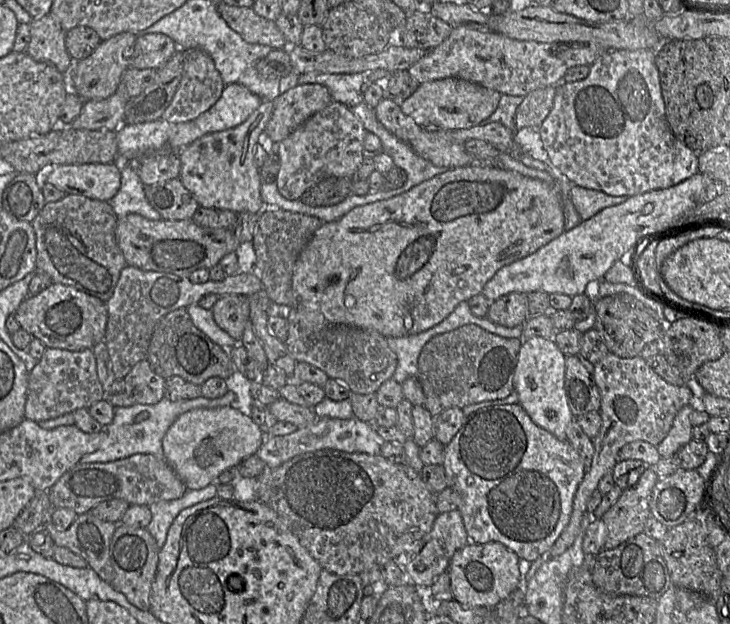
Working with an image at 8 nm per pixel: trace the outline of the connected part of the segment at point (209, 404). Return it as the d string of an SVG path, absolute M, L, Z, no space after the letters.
M228 390L225 395L215 399L200 396L195 399L172 401L164 397L158 403L152 405L135 403L129 407L115 407L113 421L104 427L107 434L106 439L102 442L98 450L84 455L79 462L106 463L139 453L163 457L163 436L181 414L197 408L217 408L224 406L236 407L236 395L232 391Z

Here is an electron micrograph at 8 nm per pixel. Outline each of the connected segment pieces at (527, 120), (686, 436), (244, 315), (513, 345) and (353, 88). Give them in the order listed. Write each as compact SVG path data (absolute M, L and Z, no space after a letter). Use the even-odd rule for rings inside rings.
M547 86L524 96L515 113L516 129L540 127L553 107L555 93L555 86Z
M693 404L685 405L675 414L668 434L656 446L656 450L661 457L669 458L675 456L682 446L692 440L692 425L689 416L693 406Z
M237 294L219 296L211 310L217 325L239 343L249 318L249 296Z
M467 324L432 337L422 347L416 377L423 394L424 407L432 416L445 409L502 399L514 391L514 375L521 347L519 338L505 338Z
M308 72L299 76L298 84L320 84L326 87L333 101L351 108L364 102L362 73L356 74L329 74Z

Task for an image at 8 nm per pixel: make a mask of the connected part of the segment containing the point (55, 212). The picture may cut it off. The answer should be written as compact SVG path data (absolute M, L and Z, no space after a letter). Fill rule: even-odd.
M66 194L56 202L47 202L30 222L36 235L36 272L44 272L53 283L72 286L106 302L113 294L122 269L127 265L116 240L117 216L108 201Z

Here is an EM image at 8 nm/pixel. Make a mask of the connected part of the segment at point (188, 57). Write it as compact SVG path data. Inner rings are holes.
M201 49L184 50L184 63L180 83L174 97L162 115L170 123L188 122L210 109L221 97L225 87L212 58Z

